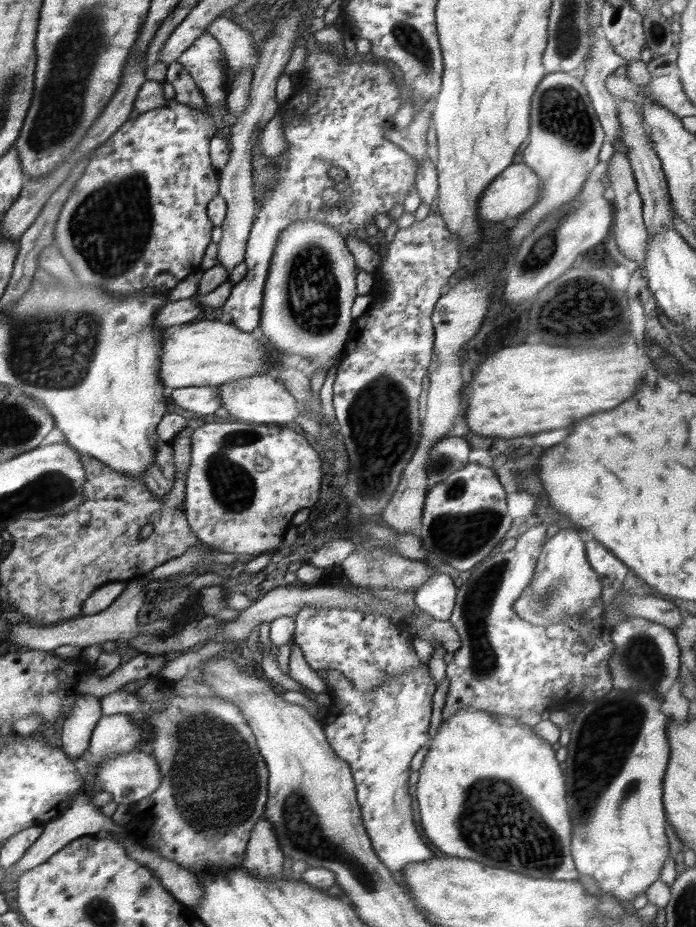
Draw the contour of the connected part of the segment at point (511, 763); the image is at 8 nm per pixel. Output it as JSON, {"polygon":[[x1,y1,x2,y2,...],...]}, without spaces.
{"polygon":[[462,707,454,715,442,719,436,735,432,739,430,738,428,744,430,749,426,752,422,767,418,770,420,777,416,787,416,800,418,800,420,808,422,828,436,848,439,848,442,853,449,856,470,858,470,860,480,862,482,866,492,866,494,864,494,868,506,868,506,870,514,870,514,872,520,872,520,874,526,874,526,876,534,876,534,878,579,880,578,871,570,850,573,825,570,824,570,810,568,804,566,804,566,786,563,772,558,760,556,760,552,745,534,733,533,727,522,723,522,721,513,716,496,715,484,710,474,709,474,707]]}

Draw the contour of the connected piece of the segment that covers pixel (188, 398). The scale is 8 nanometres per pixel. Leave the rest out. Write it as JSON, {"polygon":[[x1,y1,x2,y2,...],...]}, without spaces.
{"polygon":[[204,385,177,388,167,393,170,407,180,406,189,415,204,418,212,415,222,406,222,399,218,398,218,387]]}

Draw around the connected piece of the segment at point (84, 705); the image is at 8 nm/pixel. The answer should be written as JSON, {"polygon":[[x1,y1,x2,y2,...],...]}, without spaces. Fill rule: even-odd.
{"polygon":[[79,694,75,697,61,733,61,748,74,762,86,755,92,731,101,716,102,708,98,697,92,694]]}

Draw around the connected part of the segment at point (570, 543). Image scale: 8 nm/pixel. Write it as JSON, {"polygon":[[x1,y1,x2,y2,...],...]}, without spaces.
{"polygon":[[572,526,556,532,543,544,532,582,524,588,524,594,518,597,513,607,522,619,537,627,548,628,558,623,564,623,564,620,571,618,570,615,586,612,586,609,590,608,600,596,602,596,602,582,588,563,585,543,580,539,580,529,576,530]]}

